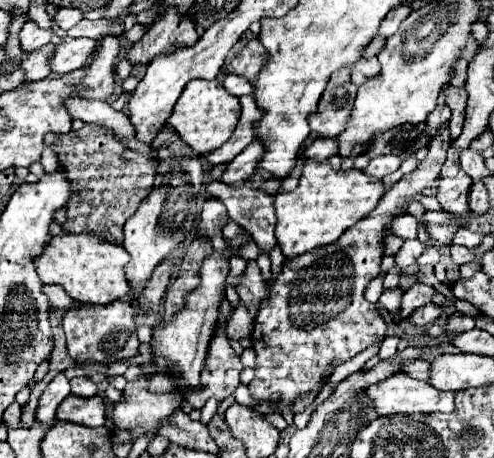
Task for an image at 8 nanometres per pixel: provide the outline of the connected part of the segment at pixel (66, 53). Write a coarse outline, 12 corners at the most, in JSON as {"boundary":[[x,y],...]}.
{"boundary":[[64,36],[50,60],[66,74],[90,58],[96,40]]}

